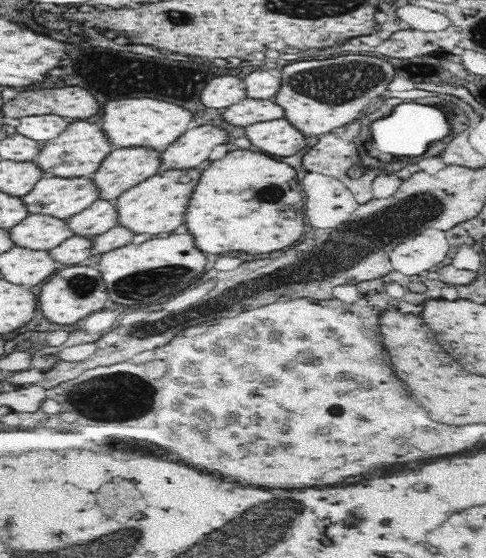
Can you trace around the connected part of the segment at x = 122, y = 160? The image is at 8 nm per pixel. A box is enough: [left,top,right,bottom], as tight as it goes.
[91,146,161,202]

